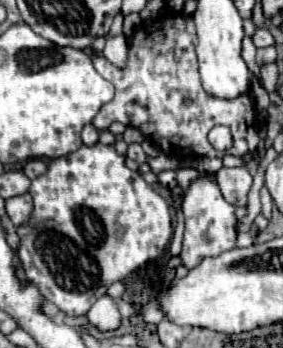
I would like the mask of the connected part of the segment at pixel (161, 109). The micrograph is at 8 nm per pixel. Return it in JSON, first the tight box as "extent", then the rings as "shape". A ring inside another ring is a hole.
{"extent":[91,17,257,159],"shape":[[[165,17],[163,27],[157,23],[143,25],[131,37],[127,67],[119,69],[109,63],[103,55],[91,55],[93,67],[101,77],[115,85],[115,97],[101,107],[93,125],[99,131],[107,131],[113,121],[139,129],[151,143],[155,143],[165,155],[175,159],[193,157],[243,157],[257,149],[257,121],[255,109],[247,95],[239,99],[225,101],[209,97],[199,79],[199,65],[195,55],[195,23],[191,17]],[[215,125],[227,125],[233,131],[233,147],[227,151],[217,151],[207,141],[207,133]]]}

